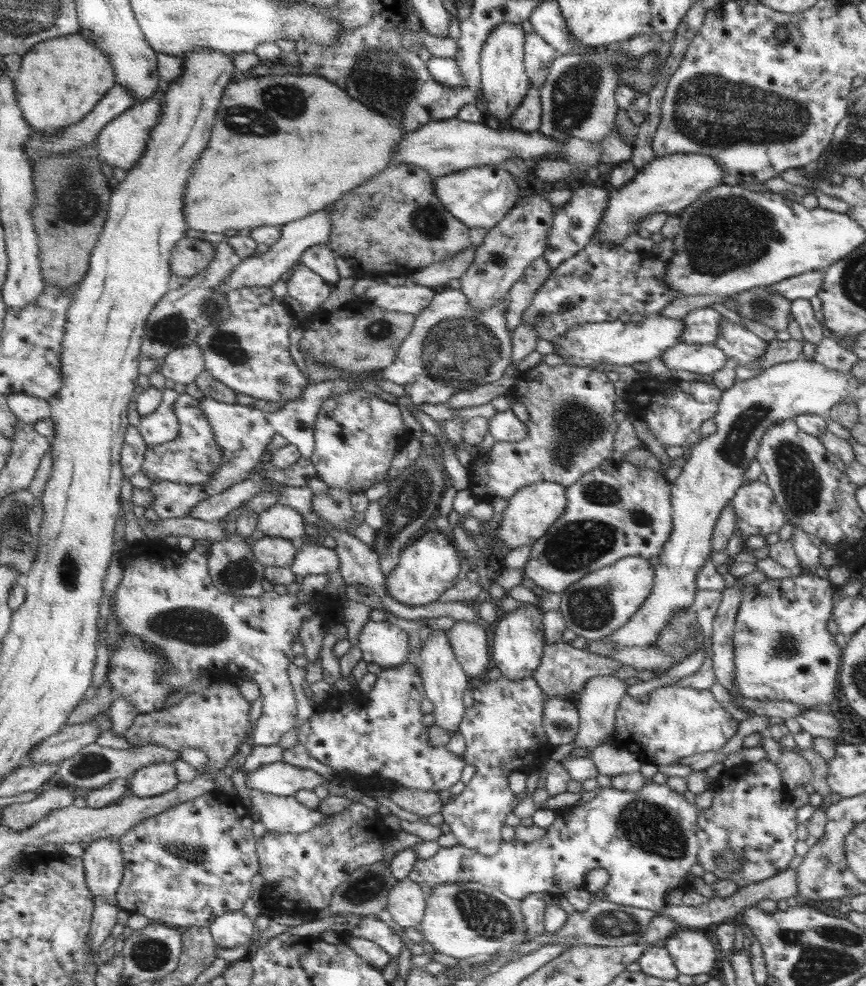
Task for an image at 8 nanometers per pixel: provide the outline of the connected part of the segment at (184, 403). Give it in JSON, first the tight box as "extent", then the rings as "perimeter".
{"extent":[143,394,225,484],"perimeter":[[[181,394],[175,406],[175,412],[181,420],[181,434],[165,442],[161,446],[153,446],[147,452],[143,474],[153,482],[179,482],[179,484],[207,484],[211,482],[219,470],[225,466],[225,450],[221,442],[217,440],[213,422],[207,418],[207,414],[201,410],[201,400],[193,398],[191,394]]]}

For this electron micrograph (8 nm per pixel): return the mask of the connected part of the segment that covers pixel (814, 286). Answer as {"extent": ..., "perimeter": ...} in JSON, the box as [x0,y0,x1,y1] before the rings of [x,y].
{"extent":[771,270,823,302],"perimeter":[[[823,270],[803,272],[793,278],[785,278],[775,286],[771,286],[771,290],[793,302],[793,300],[809,300],[817,296],[817,290],[821,288],[821,284],[823,284]]]}

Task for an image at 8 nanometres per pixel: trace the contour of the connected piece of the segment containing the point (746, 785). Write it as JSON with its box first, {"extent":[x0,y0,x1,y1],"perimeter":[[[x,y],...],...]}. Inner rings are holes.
{"extent":[697,758,797,886],"perimeter":[[[767,758],[749,764],[725,768],[725,772],[709,786],[713,804],[707,810],[697,810],[697,860],[705,872],[713,872],[717,880],[733,880],[737,886],[763,882],[783,870],[795,856],[795,830],[797,830],[797,808],[791,806],[787,792],[783,792],[781,774],[775,764]],[[723,852],[737,854],[741,868],[725,872],[719,868]]]}

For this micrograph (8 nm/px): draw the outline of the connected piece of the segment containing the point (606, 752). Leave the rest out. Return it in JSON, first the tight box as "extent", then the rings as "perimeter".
{"extent":[589,744,641,778],"perimeter":[[[601,744],[589,752],[589,758],[597,766],[599,774],[607,778],[639,772],[639,766],[641,766],[635,754],[627,752],[623,746],[617,746],[617,744]]]}

